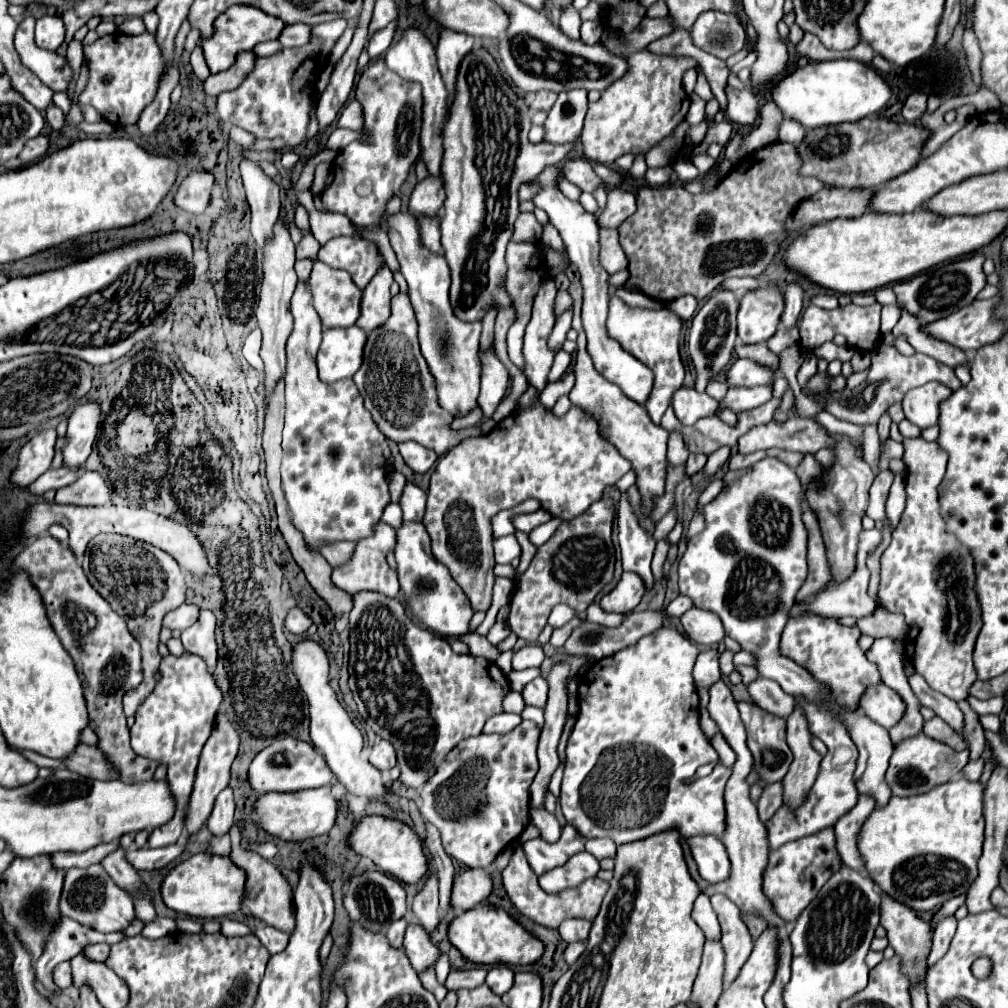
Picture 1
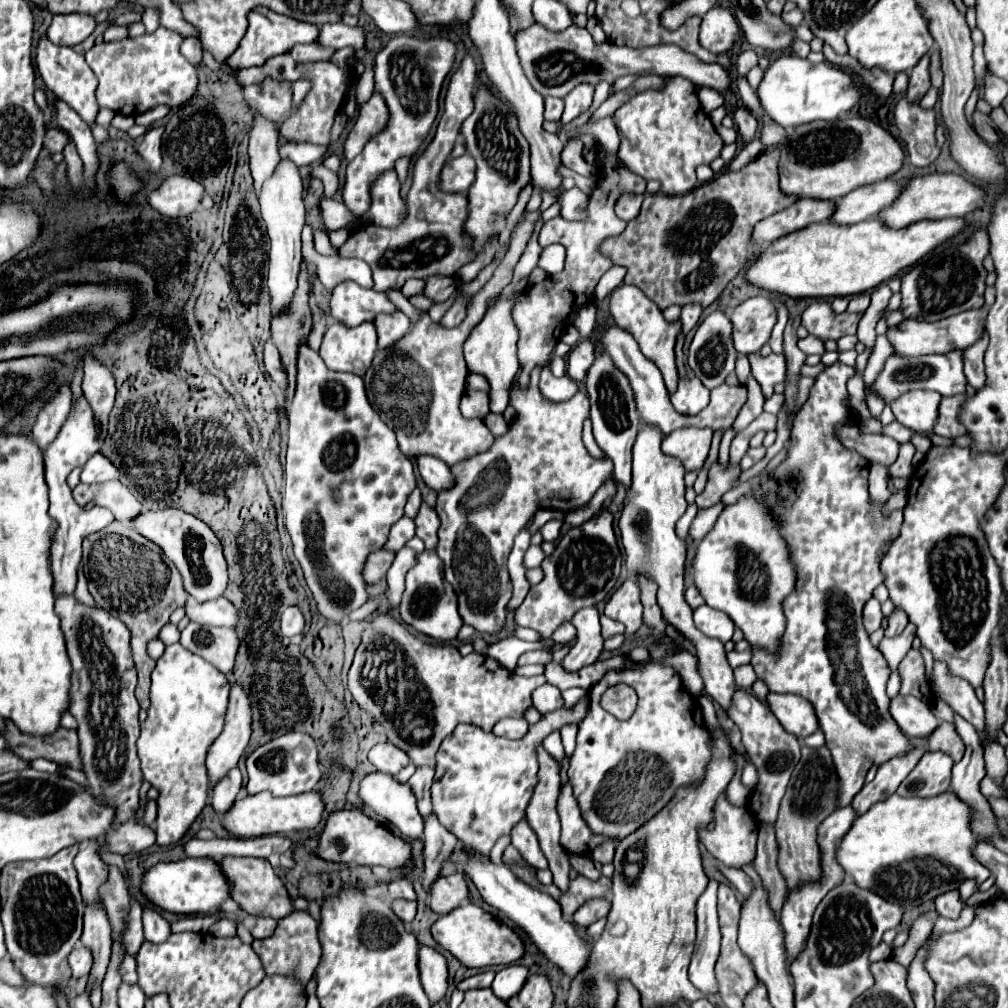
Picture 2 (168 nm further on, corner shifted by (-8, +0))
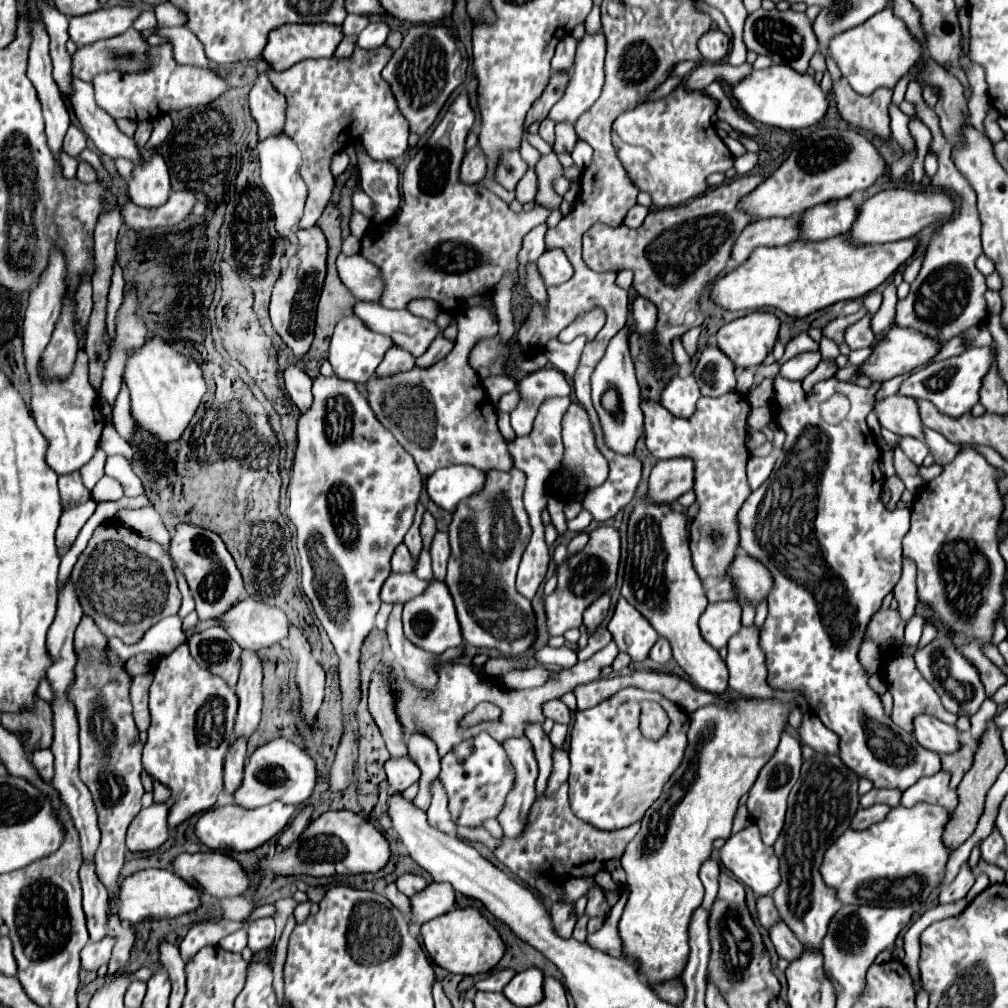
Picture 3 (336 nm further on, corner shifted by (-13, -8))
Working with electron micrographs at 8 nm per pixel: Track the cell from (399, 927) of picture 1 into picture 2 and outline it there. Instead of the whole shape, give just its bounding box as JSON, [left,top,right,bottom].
[392,900,416,922]

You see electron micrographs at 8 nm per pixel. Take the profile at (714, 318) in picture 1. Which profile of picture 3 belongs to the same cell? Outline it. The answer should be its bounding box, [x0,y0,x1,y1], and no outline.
[693,346,735,396]

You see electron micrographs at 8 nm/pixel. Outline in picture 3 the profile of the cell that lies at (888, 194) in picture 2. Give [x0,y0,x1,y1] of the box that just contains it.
[803,198,859,240]

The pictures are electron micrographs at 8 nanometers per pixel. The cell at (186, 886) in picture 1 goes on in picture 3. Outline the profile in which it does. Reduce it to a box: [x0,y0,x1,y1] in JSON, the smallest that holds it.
[109,870,203,924]

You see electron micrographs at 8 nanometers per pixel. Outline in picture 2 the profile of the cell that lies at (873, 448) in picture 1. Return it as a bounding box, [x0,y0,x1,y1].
[866,388,886,418]

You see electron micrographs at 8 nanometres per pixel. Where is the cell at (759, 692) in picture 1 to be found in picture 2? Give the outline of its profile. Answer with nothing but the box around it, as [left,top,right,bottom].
[768,694,818,738]

